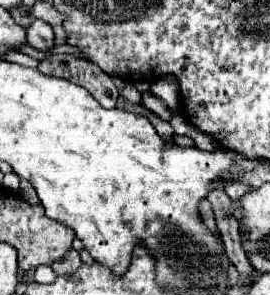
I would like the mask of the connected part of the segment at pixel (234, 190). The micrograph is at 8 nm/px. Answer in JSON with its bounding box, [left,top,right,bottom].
[220,181,248,199]

